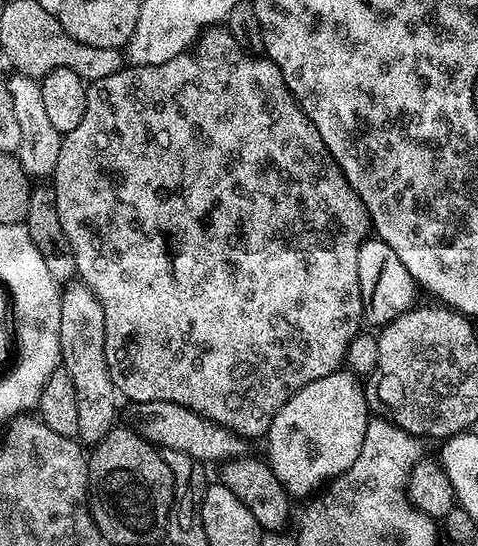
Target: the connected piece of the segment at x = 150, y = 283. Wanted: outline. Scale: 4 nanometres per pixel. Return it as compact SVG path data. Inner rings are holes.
M217 24L208 27L194 45L187 52L174 56L166 64L157 66L138 66L122 68L114 72L114 76L106 76L102 80L88 86L86 96L86 116L82 116L82 124L74 128L74 132L63 135L60 140L58 164L50 175L51 189L56 192L58 204L58 220L62 220L62 232L66 232L66 240L72 249L74 264L79 281L90 288L90 292L99 300L104 309L104 331L106 332L106 364L110 368L110 380L114 380L117 391L128 397L129 403L134 402L173 402L201 414L211 422L228 430L232 434L239 434L241 439L263 439L268 432L272 417L286 404L286 400L296 391L314 380L322 380L322 376L330 376L345 365L344 357L350 348L350 340L361 333L364 322L364 305L360 295L360 281L358 280L358 252L370 238L370 223L368 213L354 188L346 180L340 170L340 165L332 159L330 152L324 146L322 136L318 136L318 128L306 116L304 109L296 103L296 97L290 92L286 80L279 68L268 59L256 52L249 52L234 40L234 36L223 25Z

